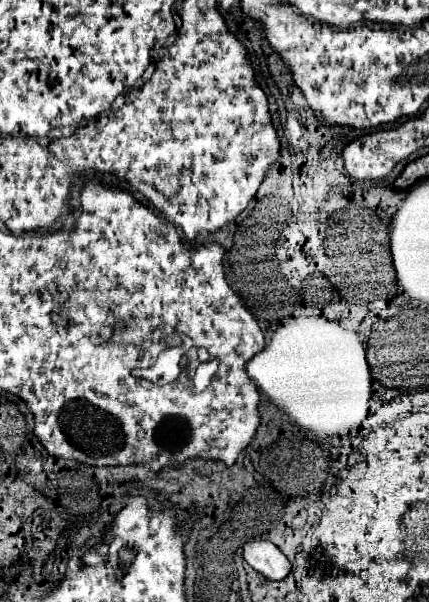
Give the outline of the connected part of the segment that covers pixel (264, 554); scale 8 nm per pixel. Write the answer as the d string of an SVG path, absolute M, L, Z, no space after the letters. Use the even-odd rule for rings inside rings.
M251 540L243 546L243 558L269 580L283 580L291 572L289 558L269 540Z

